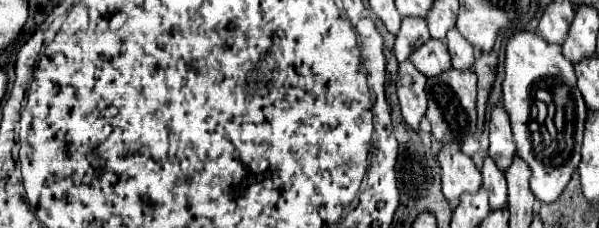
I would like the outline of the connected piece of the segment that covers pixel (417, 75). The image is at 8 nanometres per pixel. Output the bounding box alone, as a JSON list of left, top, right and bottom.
[396,61,428,133]

